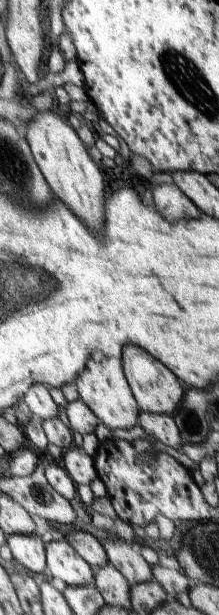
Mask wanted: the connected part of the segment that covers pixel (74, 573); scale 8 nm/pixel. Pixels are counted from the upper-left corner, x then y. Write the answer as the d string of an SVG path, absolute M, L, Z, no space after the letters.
M66 540L49 542L45 560L52 578L62 579L68 586L85 586L95 581L95 569Z

